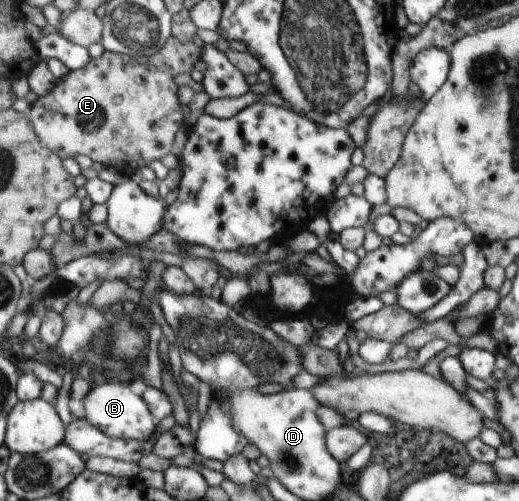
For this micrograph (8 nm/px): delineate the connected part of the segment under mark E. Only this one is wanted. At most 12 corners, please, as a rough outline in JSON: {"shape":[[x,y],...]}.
{"shape":[[201,41],[105,50],[27,111],[64,160],[150,167]]}

